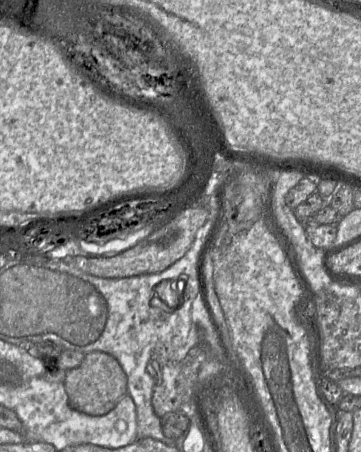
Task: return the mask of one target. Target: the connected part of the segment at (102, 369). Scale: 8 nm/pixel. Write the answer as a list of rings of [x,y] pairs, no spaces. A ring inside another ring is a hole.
[[[104,352],[85,354],[82,363],[61,376],[70,406],[89,416],[102,416],[110,412],[127,394],[127,376],[113,356]]]

